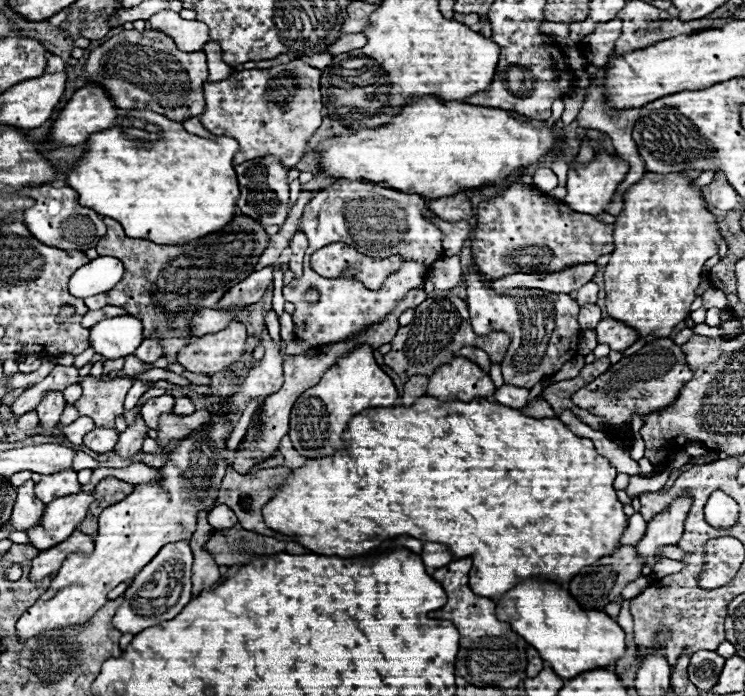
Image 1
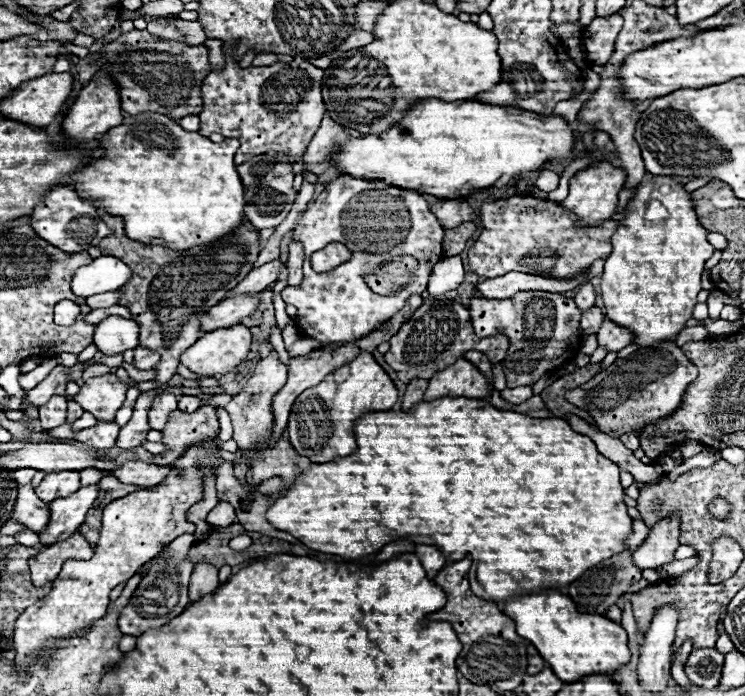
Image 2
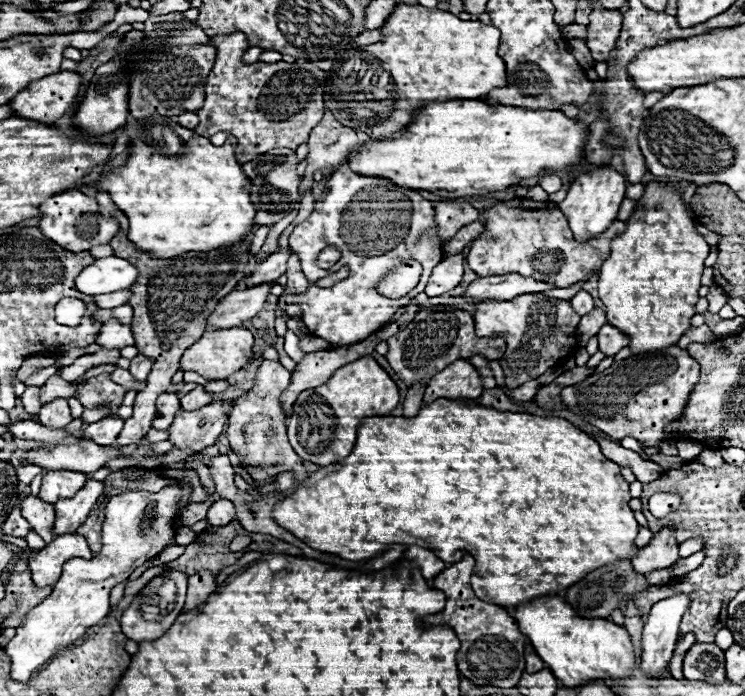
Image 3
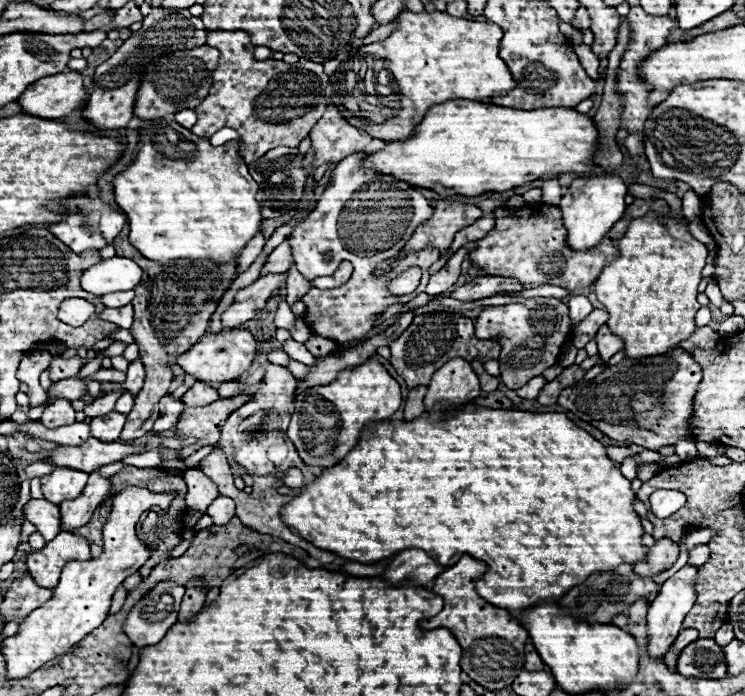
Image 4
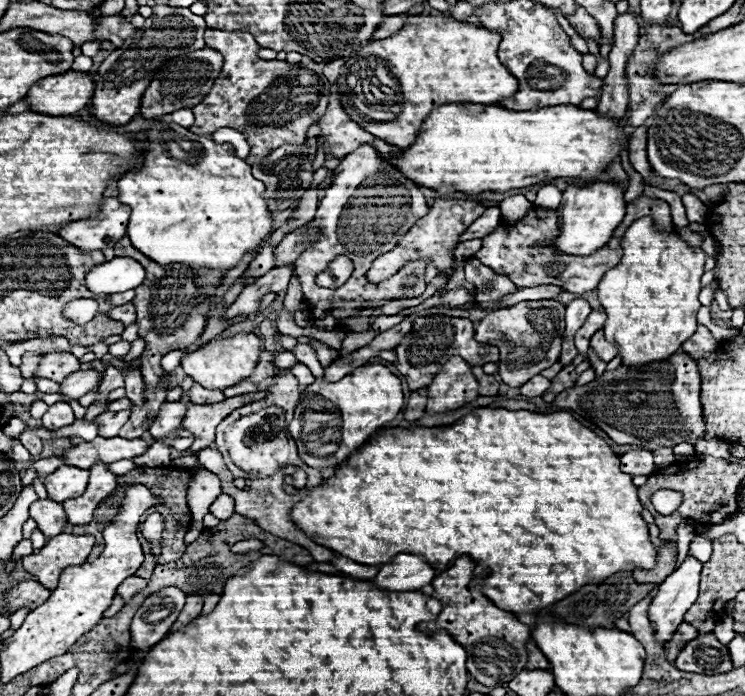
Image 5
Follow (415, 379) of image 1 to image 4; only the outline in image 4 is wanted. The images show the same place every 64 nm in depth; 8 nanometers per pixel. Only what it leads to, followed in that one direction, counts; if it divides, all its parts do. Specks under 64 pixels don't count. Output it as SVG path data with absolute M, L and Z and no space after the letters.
M426 388L410 390L404 404L404 420L414 420L424 414L424 394L426 394Z

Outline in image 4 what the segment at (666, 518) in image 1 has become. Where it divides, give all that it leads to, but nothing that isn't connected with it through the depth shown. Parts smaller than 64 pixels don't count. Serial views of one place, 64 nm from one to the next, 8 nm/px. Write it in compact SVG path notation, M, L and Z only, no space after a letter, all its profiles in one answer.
M662 538L648 550L648 558L644 562L634 564L634 572L638 576L652 578L660 572L666 572L676 562L676 558L678 558L678 544L668 538Z

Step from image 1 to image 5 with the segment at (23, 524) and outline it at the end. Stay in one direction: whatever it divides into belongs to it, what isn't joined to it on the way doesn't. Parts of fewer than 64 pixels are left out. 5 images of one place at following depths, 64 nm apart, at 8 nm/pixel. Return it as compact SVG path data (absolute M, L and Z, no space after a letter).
M36 500L30 506L30 516L38 522L38 528L44 532L46 538L54 538L56 534L62 534L66 530L66 512L62 504L56 504L54 500Z

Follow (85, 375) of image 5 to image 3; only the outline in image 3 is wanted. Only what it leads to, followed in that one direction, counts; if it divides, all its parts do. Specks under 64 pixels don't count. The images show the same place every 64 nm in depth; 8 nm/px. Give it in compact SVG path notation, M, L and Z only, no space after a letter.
M54 374L40 390L42 390L42 392L40 392L40 400L42 400L42 404L46 404L48 400L56 400L56 398L60 398L60 396L64 396L64 398L74 398L78 388L76 388L76 384L66 382L66 380L62 380L60 376Z

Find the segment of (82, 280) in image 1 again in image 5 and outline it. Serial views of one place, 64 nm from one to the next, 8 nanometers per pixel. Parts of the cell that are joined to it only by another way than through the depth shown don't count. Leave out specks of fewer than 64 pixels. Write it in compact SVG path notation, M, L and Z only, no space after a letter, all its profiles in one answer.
M124 256L94 266L86 276L86 286L94 294L118 294L138 288L144 278L146 274L142 264Z

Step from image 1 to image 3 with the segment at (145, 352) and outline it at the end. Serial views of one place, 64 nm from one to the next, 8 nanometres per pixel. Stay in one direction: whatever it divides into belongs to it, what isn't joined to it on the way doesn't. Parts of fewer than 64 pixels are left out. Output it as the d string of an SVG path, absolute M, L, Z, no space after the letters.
M138 354L138 356L132 360L132 364L130 364L130 374L132 374L134 380L144 382L146 376L148 376L148 372L150 372L150 368L152 368L152 362L150 362L146 356Z

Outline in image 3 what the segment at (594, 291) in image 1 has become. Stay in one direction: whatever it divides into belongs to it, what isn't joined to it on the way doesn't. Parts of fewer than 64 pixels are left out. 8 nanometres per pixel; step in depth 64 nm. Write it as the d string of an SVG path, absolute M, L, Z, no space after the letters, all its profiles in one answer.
M580 290L580 292L570 300L570 304L572 304L574 312L576 312L576 314L580 314L580 316L588 314L590 310L594 310L594 302L592 302L590 294L588 294L588 292L584 292L584 290Z

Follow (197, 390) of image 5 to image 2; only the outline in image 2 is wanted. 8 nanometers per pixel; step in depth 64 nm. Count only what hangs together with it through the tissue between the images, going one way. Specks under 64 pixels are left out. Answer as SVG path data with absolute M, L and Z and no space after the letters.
M180 396L178 400L178 410L184 410L184 412L194 412L198 410L202 404L202 398L198 396Z

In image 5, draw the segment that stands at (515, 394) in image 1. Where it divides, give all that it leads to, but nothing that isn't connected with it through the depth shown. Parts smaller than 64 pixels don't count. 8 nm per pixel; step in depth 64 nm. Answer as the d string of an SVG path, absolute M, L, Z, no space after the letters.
M534 376L532 380L528 380L522 388L520 388L520 392L524 394L524 396L528 396L528 398L536 398L536 396L542 396L548 388L552 386L552 380L548 380L548 378L544 378L544 376Z

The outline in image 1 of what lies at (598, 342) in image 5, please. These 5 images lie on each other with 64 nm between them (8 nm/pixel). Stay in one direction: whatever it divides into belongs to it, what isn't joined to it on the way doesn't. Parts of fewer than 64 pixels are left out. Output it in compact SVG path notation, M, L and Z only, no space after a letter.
M604 318L598 324L596 334L598 334L600 344L608 344L616 352L626 350L628 346L632 346L638 340L638 332L634 328L630 328L626 324L620 324L620 322L612 320L612 318Z

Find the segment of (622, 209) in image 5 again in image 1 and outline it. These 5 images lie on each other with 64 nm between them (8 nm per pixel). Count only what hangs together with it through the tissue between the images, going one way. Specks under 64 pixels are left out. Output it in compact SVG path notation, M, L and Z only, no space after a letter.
M598 150L594 160L586 166L572 168L572 160L568 164L570 164L568 182L566 182L568 196L564 198L564 204L568 204L572 210L576 210L580 214L590 214L590 216L604 214L606 206L612 202L616 188L622 184L622 180L628 172L628 164L624 160L620 160L618 156L610 156L606 150Z

